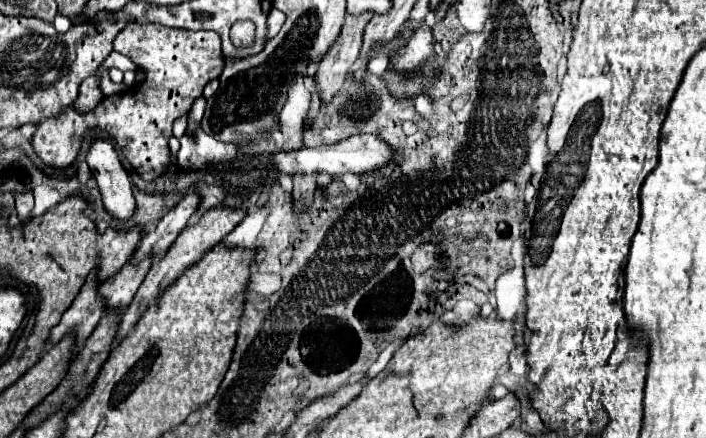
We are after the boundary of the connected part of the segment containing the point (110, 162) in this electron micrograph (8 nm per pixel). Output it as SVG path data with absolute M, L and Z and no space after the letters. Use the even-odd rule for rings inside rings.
M97 139L87 155L87 165L99 185L103 205L115 221L129 221L135 213L131 181L111 143Z

